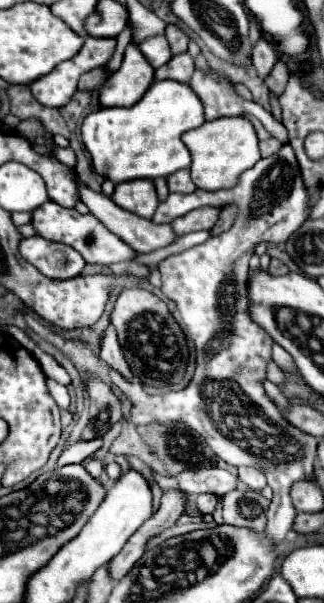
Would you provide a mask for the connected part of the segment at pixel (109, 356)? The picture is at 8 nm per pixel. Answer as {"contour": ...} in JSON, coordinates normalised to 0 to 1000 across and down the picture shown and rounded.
{"contour":[[[343,551],[336,557],[324,557],[324,561],[312,564],[306,590],[312,590],[312,597],[330,600],[349,614],[361,614],[380,627],[392,627],[392,630],[410,627],[410,624],[404,624],[404,614],[398,614],[398,607],[392,607],[392,600],[386,600],[386,594],[380,594],[380,587],[373,587],[373,577],[367,577],[361,554],[355,554],[355,551]]]}

